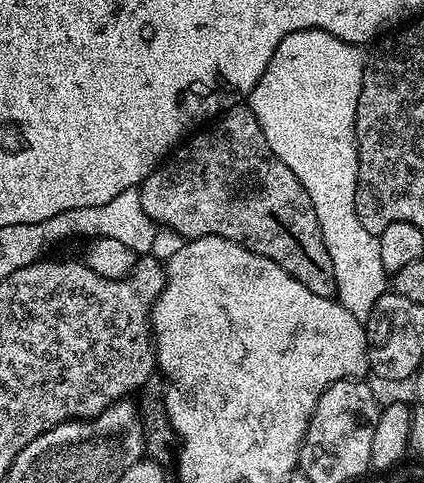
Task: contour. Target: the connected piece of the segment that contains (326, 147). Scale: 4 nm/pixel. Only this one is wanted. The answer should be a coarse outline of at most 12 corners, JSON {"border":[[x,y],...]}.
{"border":[[326,31],[279,41],[247,97],[307,189],[337,302],[387,290],[355,213],[366,60]]}

